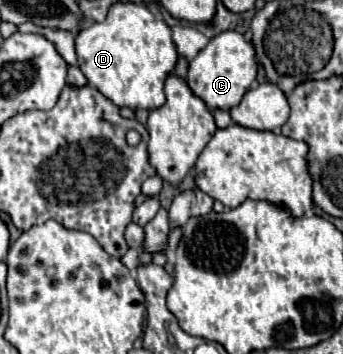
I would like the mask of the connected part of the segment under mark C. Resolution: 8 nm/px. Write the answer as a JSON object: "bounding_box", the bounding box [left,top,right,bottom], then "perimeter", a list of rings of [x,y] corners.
{"bounding_box":[187,31,257,111],"perimeter":[[[223,31],[217,37],[213,37],[209,45],[203,51],[199,51],[197,57],[189,63],[187,85],[199,99],[205,101],[205,105],[211,111],[215,109],[229,111],[249,91],[249,87],[255,81],[255,75],[257,75],[257,63],[253,55],[253,45],[247,43],[241,33]]]}

